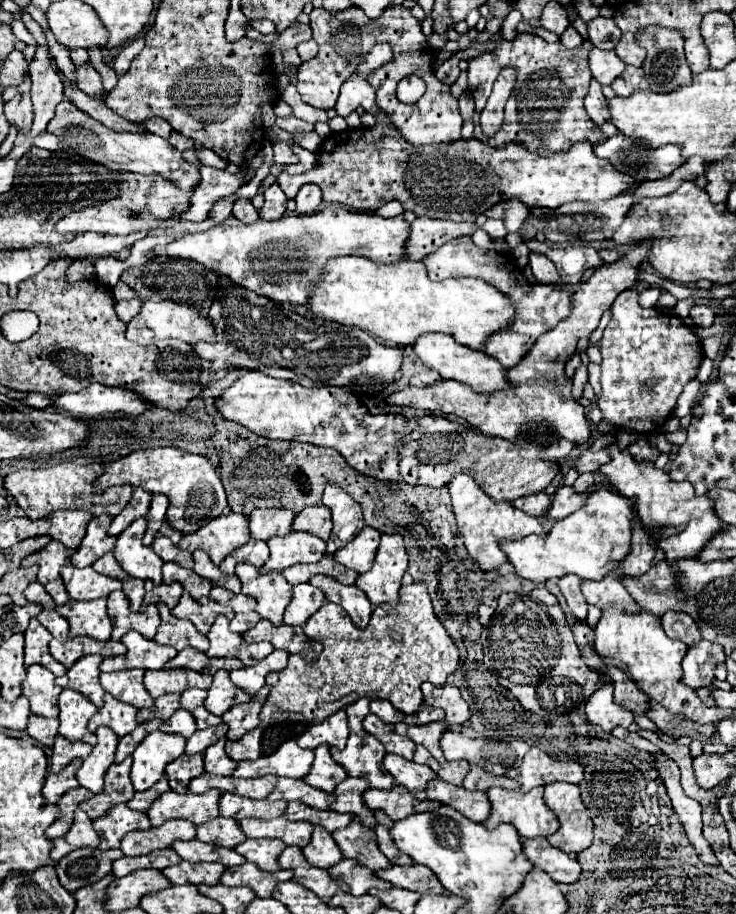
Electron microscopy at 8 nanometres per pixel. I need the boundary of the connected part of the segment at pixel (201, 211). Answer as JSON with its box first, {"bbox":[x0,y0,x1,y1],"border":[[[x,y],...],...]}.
{"bbox":[181,166,245,222],"border":[[[201,166],[199,172],[201,172],[201,182],[195,188],[195,194],[191,196],[191,208],[181,214],[183,220],[193,220],[193,222],[207,220],[207,214],[217,200],[233,196],[245,184],[243,174],[229,174],[225,170],[209,166]]]}

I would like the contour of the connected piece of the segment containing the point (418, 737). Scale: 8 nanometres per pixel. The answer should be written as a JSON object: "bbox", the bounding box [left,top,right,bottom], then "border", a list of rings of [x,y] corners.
{"bbox":[393,722,449,762],"border":[[[431,722],[425,726],[409,726],[409,724],[395,724],[393,726],[393,730],[397,734],[411,738],[415,744],[423,744],[439,762],[445,762],[443,750],[439,746],[439,738],[447,728],[449,728],[447,722]]]}

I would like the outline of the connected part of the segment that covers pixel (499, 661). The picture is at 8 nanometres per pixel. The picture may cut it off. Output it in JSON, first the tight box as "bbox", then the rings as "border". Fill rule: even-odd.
{"bbox":[481,590,599,718],"border":[[[547,590],[511,592],[499,596],[499,606],[491,622],[481,632],[485,664],[519,704],[545,718],[563,716],[579,710],[599,688],[599,672],[591,670],[573,640],[571,626],[557,602]]]}

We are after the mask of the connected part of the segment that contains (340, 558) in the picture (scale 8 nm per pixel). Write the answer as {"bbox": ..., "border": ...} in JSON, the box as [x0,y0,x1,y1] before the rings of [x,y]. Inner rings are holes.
{"bbox":[333,526,381,574],"border":[[[365,526],[353,540],[349,540],[343,548],[339,548],[333,554],[333,558],[339,564],[355,570],[357,574],[363,574],[373,564],[373,558],[375,558],[377,546],[379,546],[379,536],[381,536],[379,530]]]}

